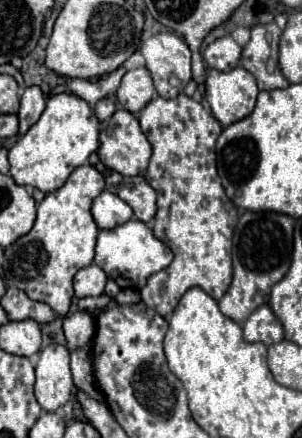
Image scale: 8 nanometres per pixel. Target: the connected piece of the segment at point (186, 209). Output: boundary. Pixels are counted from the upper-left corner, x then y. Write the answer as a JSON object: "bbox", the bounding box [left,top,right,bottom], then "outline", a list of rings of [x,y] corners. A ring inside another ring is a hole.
{"bbox":[140,92,238,318],"outline":[[[182,92],[172,100],[156,96],[142,110],[140,126],[152,146],[146,180],[158,194],[158,212],[152,232],[174,252],[172,264],[152,274],[148,284],[140,290],[140,296],[148,308],[166,318],[190,288],[202,288],[214,300],[226,294],[232,284],[230,250],[238,210],[226,198],[216,172],[214,144],[222,126],[204,104]]]}

